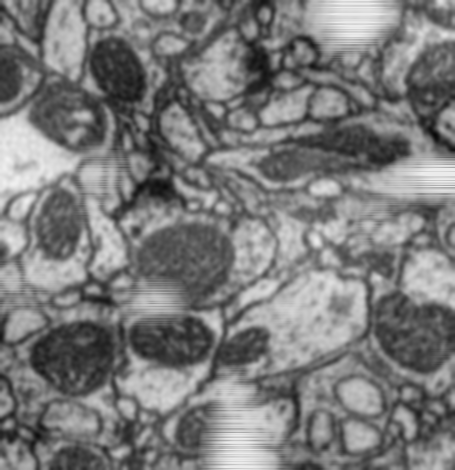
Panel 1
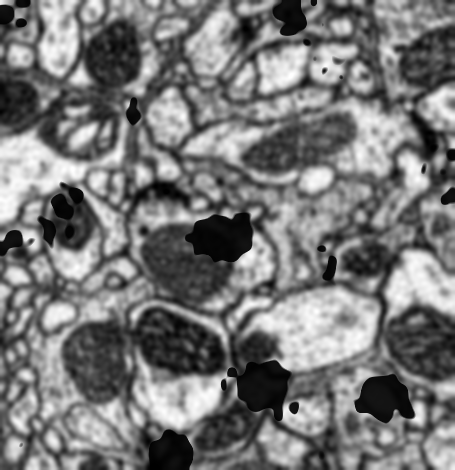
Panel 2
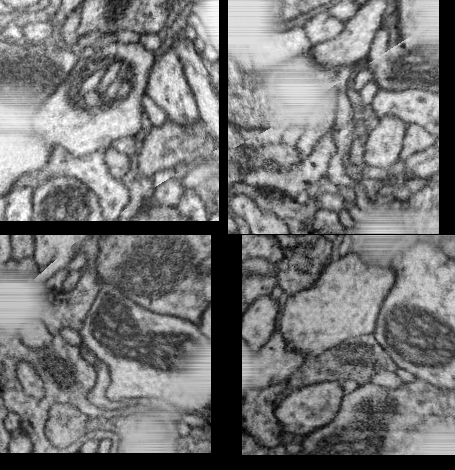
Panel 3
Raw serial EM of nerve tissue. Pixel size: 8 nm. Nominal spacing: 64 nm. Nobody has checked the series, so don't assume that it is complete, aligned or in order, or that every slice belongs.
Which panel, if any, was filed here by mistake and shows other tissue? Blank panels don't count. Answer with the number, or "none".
none

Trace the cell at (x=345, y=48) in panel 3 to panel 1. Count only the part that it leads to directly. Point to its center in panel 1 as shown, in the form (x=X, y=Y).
(x=328, y=104)

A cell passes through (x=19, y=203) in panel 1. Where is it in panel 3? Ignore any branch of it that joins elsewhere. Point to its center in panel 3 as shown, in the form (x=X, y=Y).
(x=19, y=201)

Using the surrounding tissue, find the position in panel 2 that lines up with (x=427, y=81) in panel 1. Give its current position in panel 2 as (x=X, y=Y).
(x=421, y=65)

